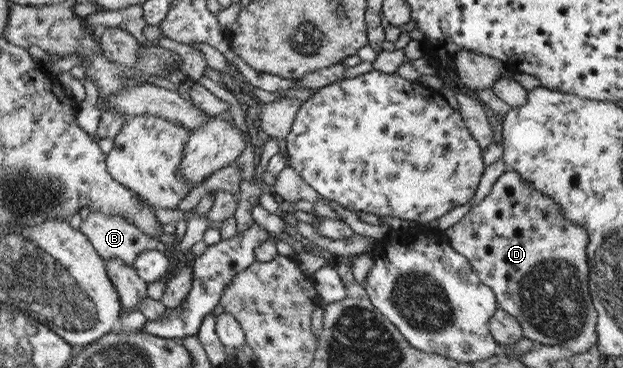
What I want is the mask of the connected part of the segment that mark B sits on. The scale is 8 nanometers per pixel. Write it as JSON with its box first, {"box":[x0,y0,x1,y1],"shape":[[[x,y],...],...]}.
{"box":[80,210,166,267],"shape":[[[91,210],[87,218],[82,219],[80,232],[87,236],[104,262],[119,259],[127,267],[133,266],[143,251],[166,250],[163,243],[145,235],[122,215],[107,215]]]}

